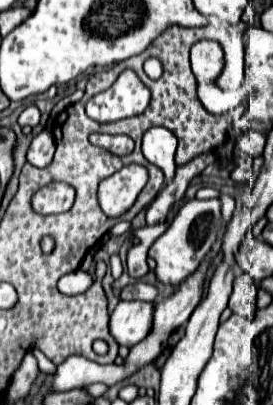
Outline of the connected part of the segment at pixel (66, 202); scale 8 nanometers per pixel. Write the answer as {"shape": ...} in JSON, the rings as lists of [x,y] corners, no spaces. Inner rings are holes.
{"shape":[[[52,182],[37,191],[32,197],[33,210],[42,215],[68,211],[75,199],[75,190],[62,182]]]}

